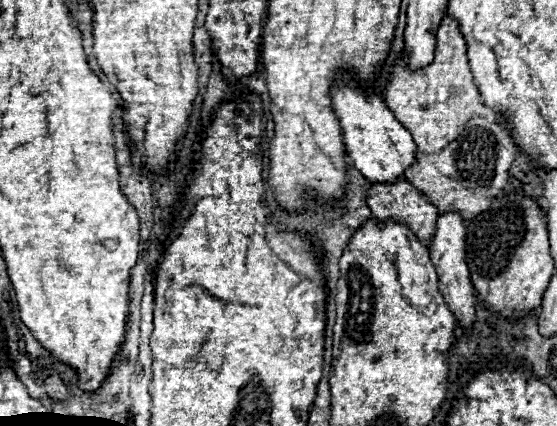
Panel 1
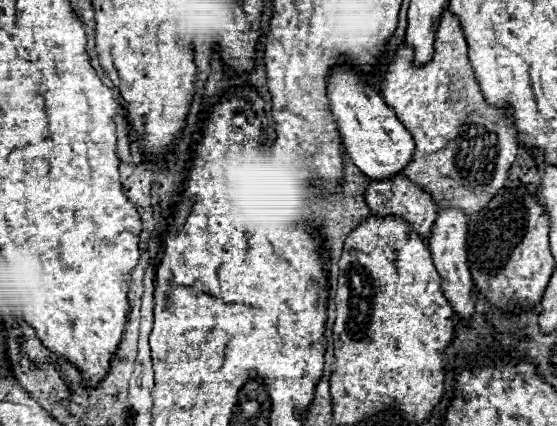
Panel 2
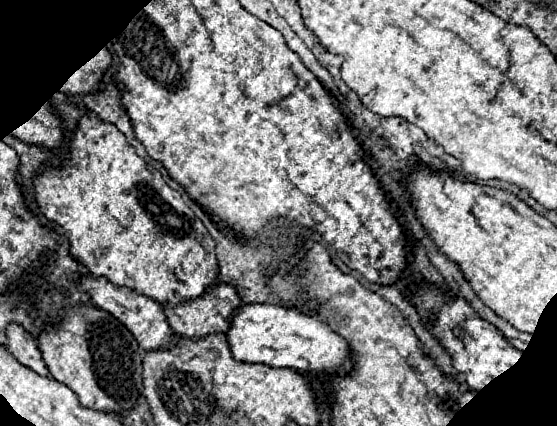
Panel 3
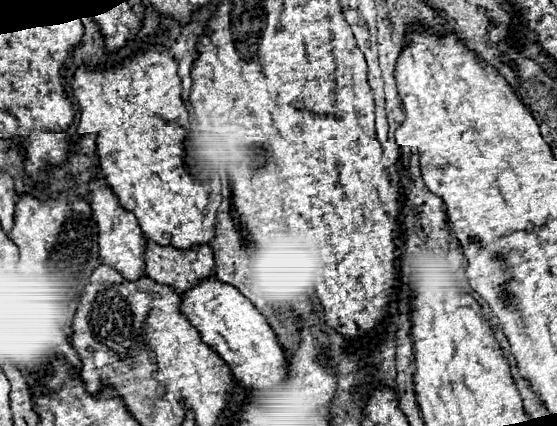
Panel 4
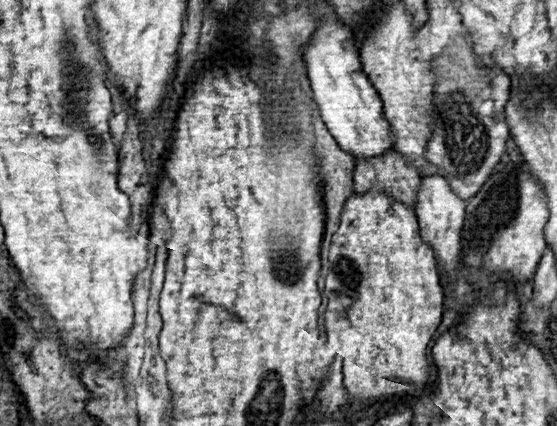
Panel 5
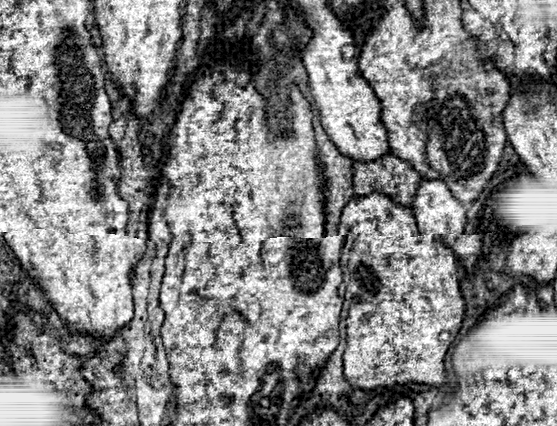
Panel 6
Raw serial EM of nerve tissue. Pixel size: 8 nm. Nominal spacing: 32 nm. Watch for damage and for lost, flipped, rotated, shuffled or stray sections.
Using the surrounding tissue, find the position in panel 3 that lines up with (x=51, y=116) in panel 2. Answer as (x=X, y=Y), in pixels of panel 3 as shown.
(x=506, y=117)

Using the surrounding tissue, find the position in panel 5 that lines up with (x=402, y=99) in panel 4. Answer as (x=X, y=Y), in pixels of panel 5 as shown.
(x=131, y=299)

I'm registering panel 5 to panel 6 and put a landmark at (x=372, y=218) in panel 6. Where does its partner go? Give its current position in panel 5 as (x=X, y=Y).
(x=372, y=212)

